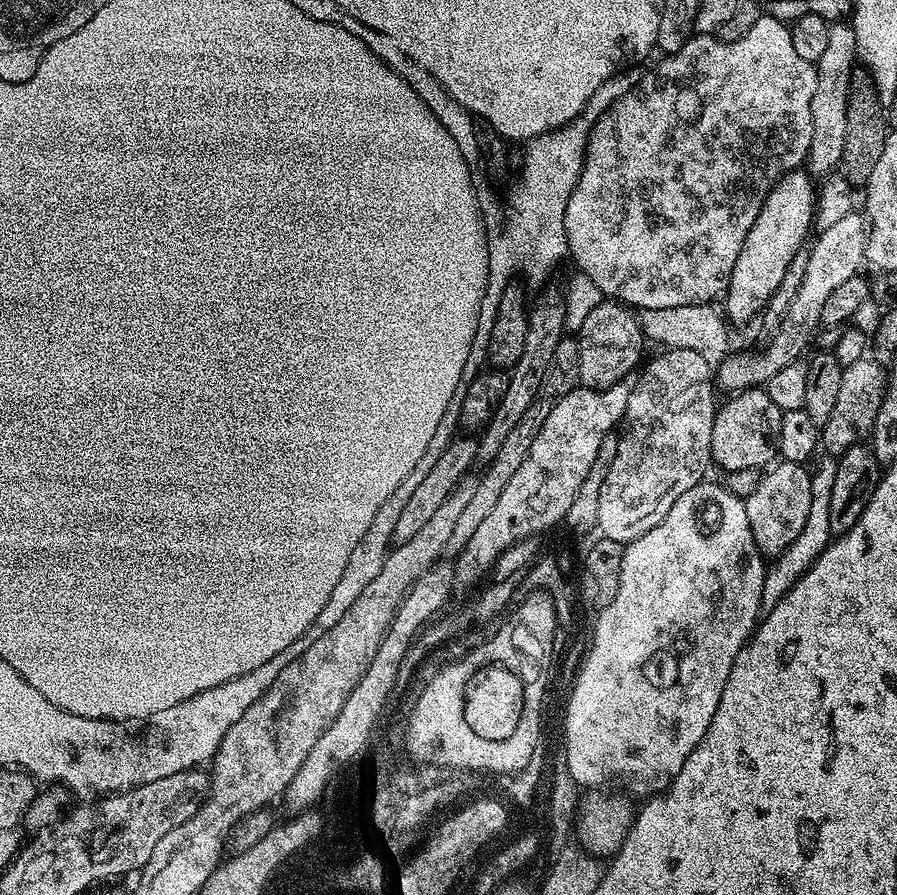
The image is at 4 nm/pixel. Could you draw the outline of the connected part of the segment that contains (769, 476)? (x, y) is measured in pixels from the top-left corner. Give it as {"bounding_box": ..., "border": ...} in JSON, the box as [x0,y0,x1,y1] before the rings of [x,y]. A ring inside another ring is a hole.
{"bounding_box":[744,459,812,558],"border":[[[781,459],[761,475],[756,489],[744,500],[746,518],[750,518],[750,530],[761,556],[780,558],[787,553],[806,526],[811,501],[812,477],[803,463]]]}

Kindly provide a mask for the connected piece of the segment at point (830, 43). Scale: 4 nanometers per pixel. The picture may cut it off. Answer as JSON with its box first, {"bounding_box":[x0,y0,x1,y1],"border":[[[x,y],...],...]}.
{"bounding_box":[806,20,856,176],"border":[[[837,20],[829,23],[825,51],[816,60],[814,100],[811,102],[811,146],[806,157],[809,171],[823,176],[840,165],[845,145],[846,106],[852,93],[852,70],[856,67],[856,36],[851,23]]]}

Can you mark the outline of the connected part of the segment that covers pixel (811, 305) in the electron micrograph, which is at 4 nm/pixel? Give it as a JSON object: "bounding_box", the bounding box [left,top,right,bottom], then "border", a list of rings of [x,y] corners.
{"bounding_box":[786,212,867,338],"border":[[[851,212],[840,221],[827,229],[826,232],[817,235],[816,242],[808,252],[808,266],[804,272],[804,280],[802,286],[794,298],[794,304],[786,306],[786,314],[792,314],[792,320],[788,320],[792,324],[792,332],[798,332],[798,338],[802,336],[811,337],[815,332],[814,328],[819,327],[820,310],[830,292],[841,286],[842,283],[859,273],[860,264],[864,262],[865,242],[867,240],[867,223],[859,213]]]}

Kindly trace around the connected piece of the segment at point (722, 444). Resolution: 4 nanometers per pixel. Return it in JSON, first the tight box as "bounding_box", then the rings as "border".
{"bounding_box":[711,386,776,473],"border":[[[760,386],[748,387],[727,398],[730,399],[725,403],[723,401],[717,407],[714,426],[711,427],[712,464],[715,467],[720,466],[725,473],[740,469],[767,467],[776,458],[776,448],[772,443],[772,425],[774,422],[772,415],[776,409],[770,402],[767,389]]]}

